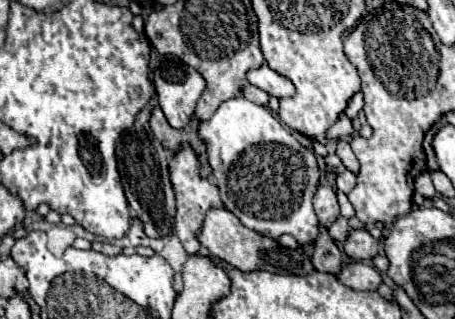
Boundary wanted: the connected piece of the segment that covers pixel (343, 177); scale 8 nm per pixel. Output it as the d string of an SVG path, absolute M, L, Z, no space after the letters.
M345 170L343 174L339 174L337 176L337 182L335 182L335 186L341 190L341 192L345 192L345 194L349 194L351 190L353 190L353 186L355 186L355 174L351 174L349 170Z

